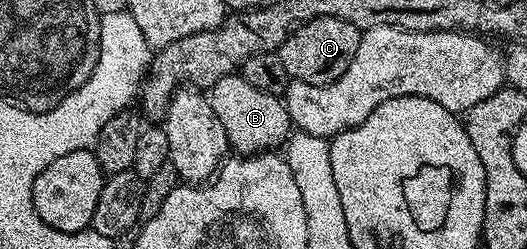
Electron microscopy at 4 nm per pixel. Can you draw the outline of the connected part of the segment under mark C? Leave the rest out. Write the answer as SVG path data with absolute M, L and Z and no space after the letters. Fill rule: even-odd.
M318 17L312 21L304 21L277 50L281 63L285 63L288 78L314 85L328 85L341 79L349 63L353 63L353 55L357 55L360 32L353 23L345 23L345 19L336 17Z

